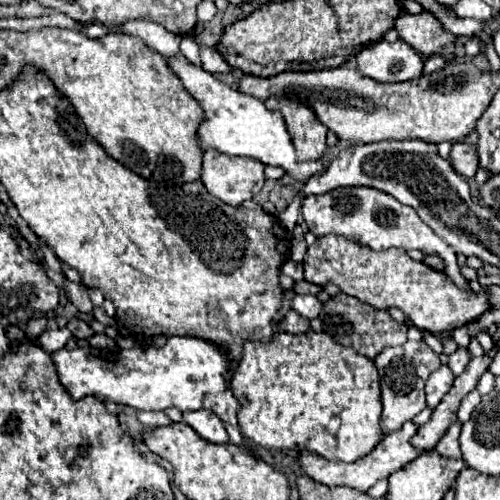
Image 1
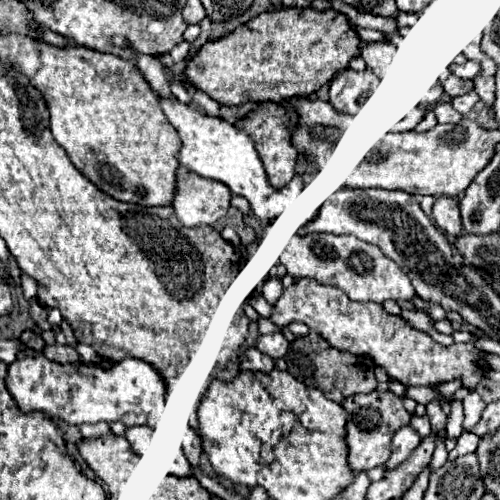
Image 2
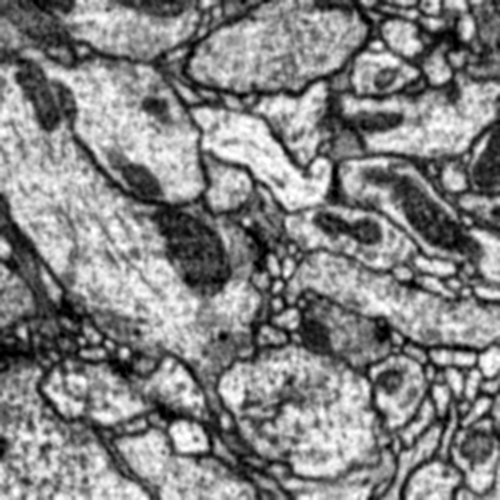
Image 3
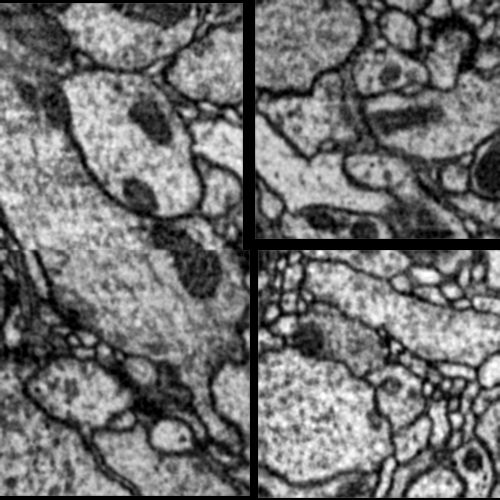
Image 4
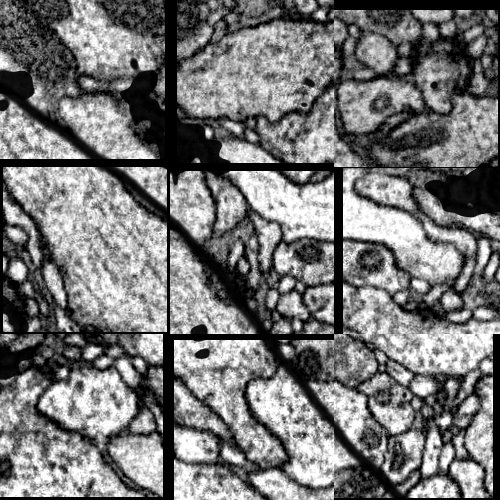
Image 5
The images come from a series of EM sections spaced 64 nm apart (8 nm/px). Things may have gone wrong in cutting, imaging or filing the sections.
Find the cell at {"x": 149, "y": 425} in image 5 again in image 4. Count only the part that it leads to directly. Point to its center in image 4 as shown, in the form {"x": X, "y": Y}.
{"x": 126, "y": 420}

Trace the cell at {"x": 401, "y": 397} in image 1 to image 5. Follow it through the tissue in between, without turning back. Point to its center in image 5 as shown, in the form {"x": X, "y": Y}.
{"x": 390, "y": 402}

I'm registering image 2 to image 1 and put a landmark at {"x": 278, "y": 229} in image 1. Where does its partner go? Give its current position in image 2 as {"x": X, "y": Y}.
{"x": 240, "y": 256}

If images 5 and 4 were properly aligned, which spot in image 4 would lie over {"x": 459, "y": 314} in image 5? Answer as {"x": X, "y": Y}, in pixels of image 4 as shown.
{"x": 456, "y": 303}

